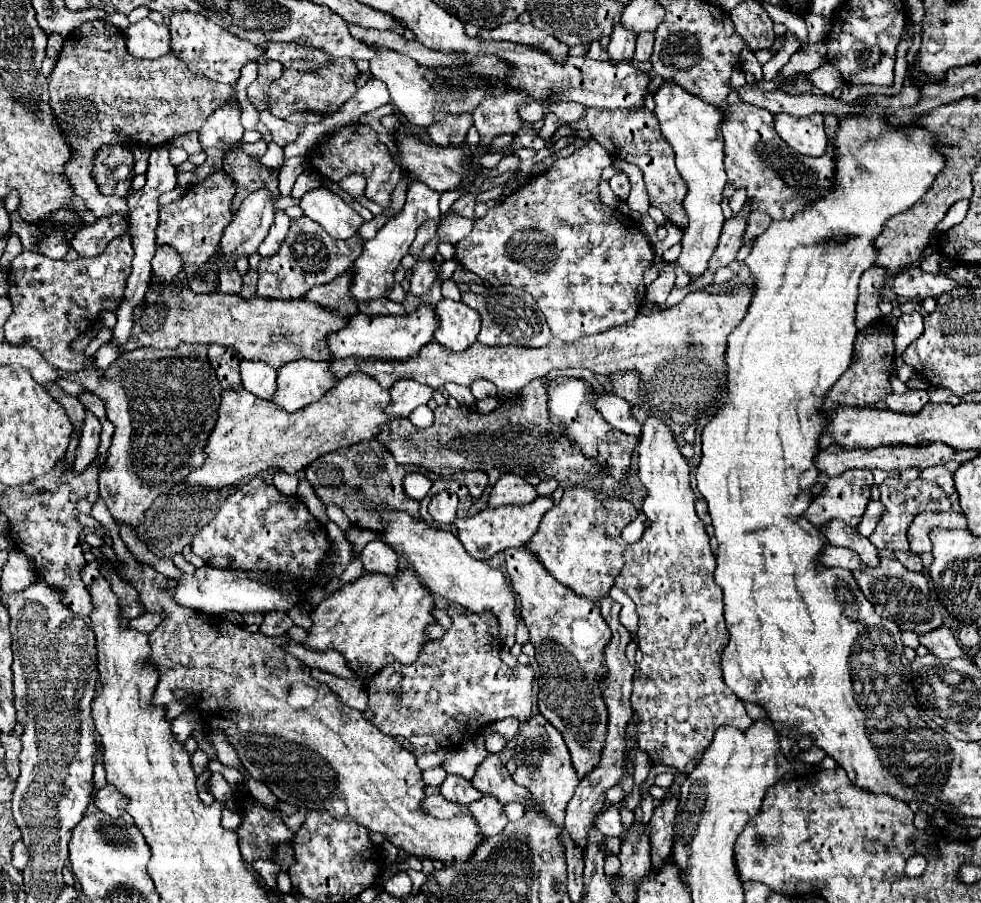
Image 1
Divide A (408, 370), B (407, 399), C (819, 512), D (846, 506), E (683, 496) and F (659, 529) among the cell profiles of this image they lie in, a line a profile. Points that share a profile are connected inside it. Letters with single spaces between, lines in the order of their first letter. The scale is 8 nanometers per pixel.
A
B
C D
E F

